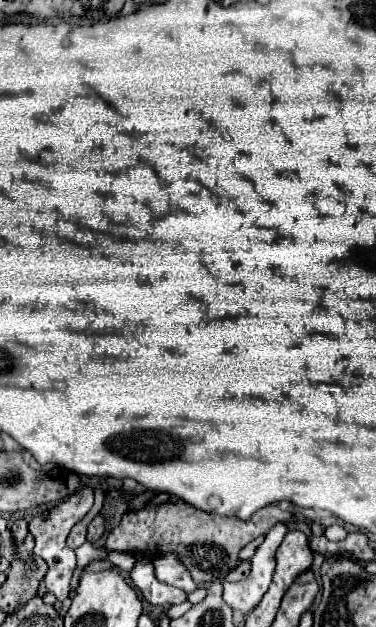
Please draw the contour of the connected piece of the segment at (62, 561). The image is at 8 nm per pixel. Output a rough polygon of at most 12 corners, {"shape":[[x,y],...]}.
{"shape":[[80,488],[46,516],[30,522],[34,554],[46,560],[44,584],[68,598],[76,554],[70,528],[92,508],[94,492]]}

